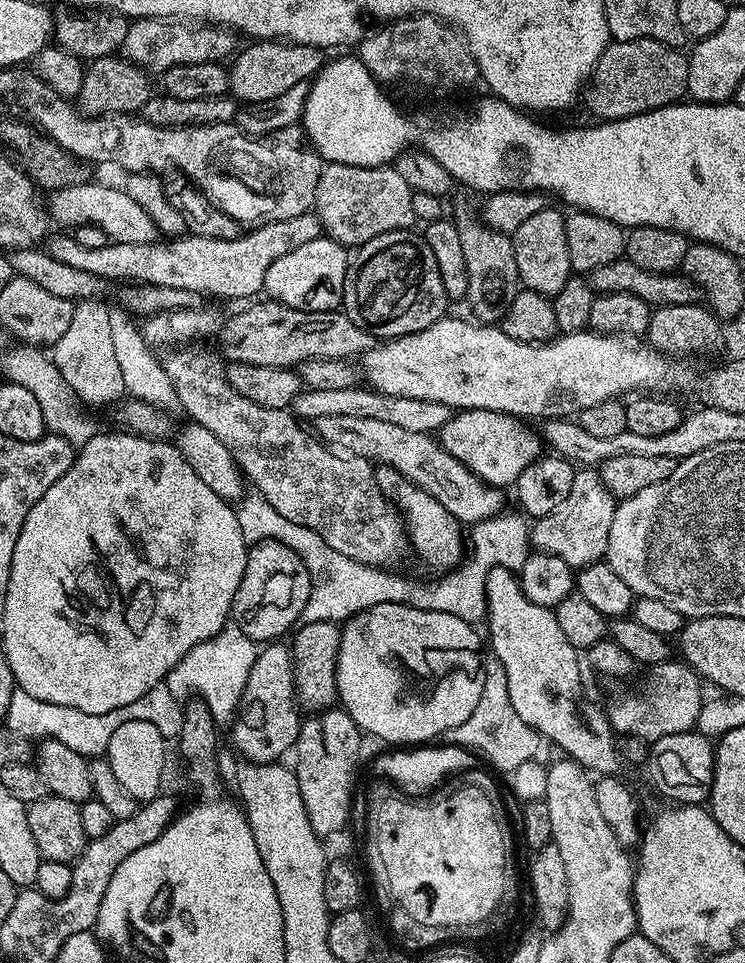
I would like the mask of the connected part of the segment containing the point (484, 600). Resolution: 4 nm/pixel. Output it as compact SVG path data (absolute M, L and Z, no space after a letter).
M259 494L245 495L236 508L238 526L242 526L242 538L246 538L249 546L258 544L261 540L277 540L282 542L282 546L290 546L290 550L294 550L294 554L304 560L312 589L310 598L307 599L310 604L302 608L300 624L343 622L357 612L365 612L386 602L418 610L454 614L454 618L469 622L483 621L488 614L487 575L490 570L506 568L519 572L532 550L527 519L521 513L518 515L510 512L505 511L475 524L476 553L469 560L467 557L455 570L441 575L444 576L441 580L415 584L408 577L399 576L396 572L371 564L359 564L352 558L346 558L346 554L338 554L338 550L326 546L326 542L322 542L322 538L318 538L314 530L298 526L298 522L290 522L290 518L282 518L282 514L278 514L278 510L274 510L274 506L270 506L270 502L266 502Z

